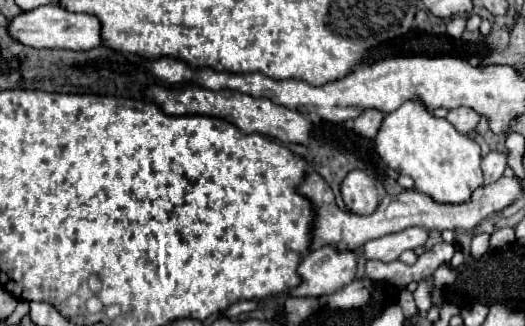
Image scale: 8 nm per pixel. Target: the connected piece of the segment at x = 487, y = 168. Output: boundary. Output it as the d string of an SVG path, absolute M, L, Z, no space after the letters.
M489 152L483 162L481 162L481 170L483 170L483 186L489 186L493 182L497 182L503 176L503 170L507 166L505 154L501 152Z

